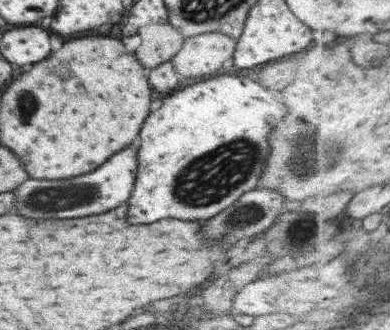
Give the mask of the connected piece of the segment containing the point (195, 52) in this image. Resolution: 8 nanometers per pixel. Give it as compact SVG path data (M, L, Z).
M200 33L183 39L180 50L169 59L179 77L214 75L230 64L235 41L221 33Z

